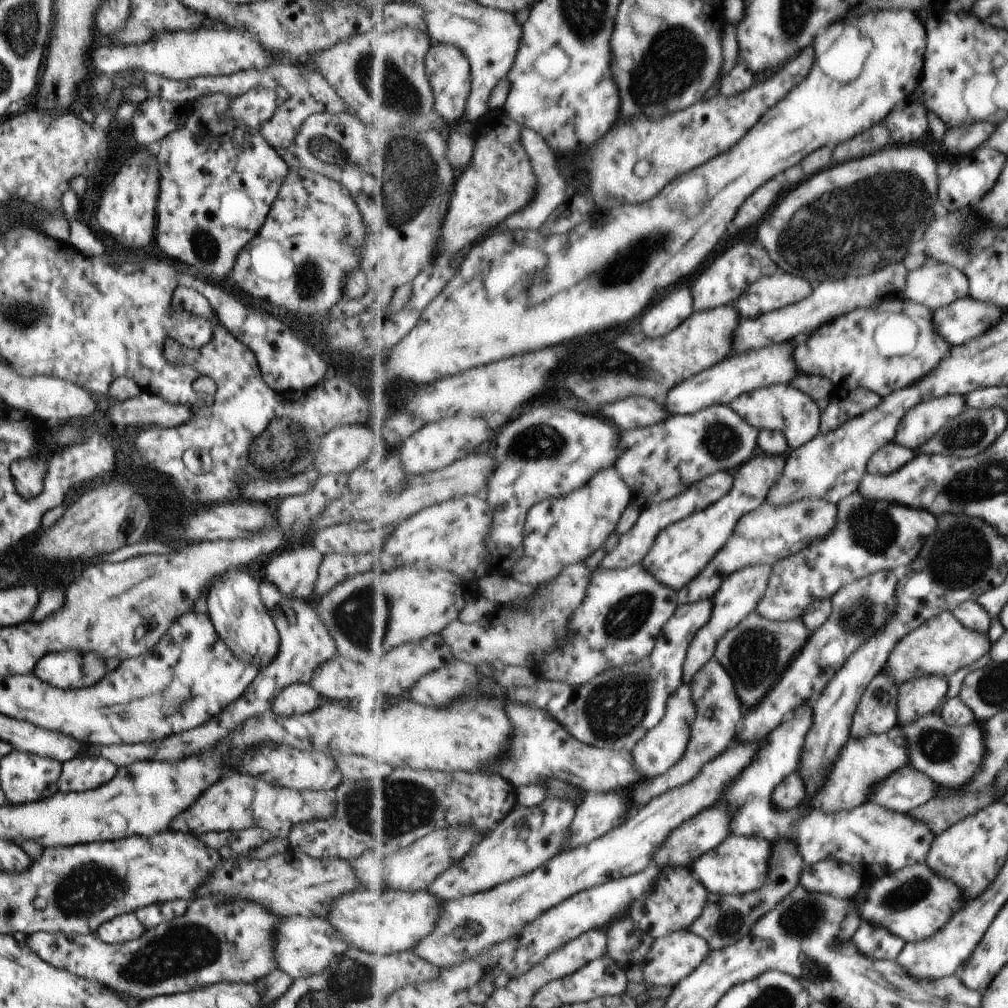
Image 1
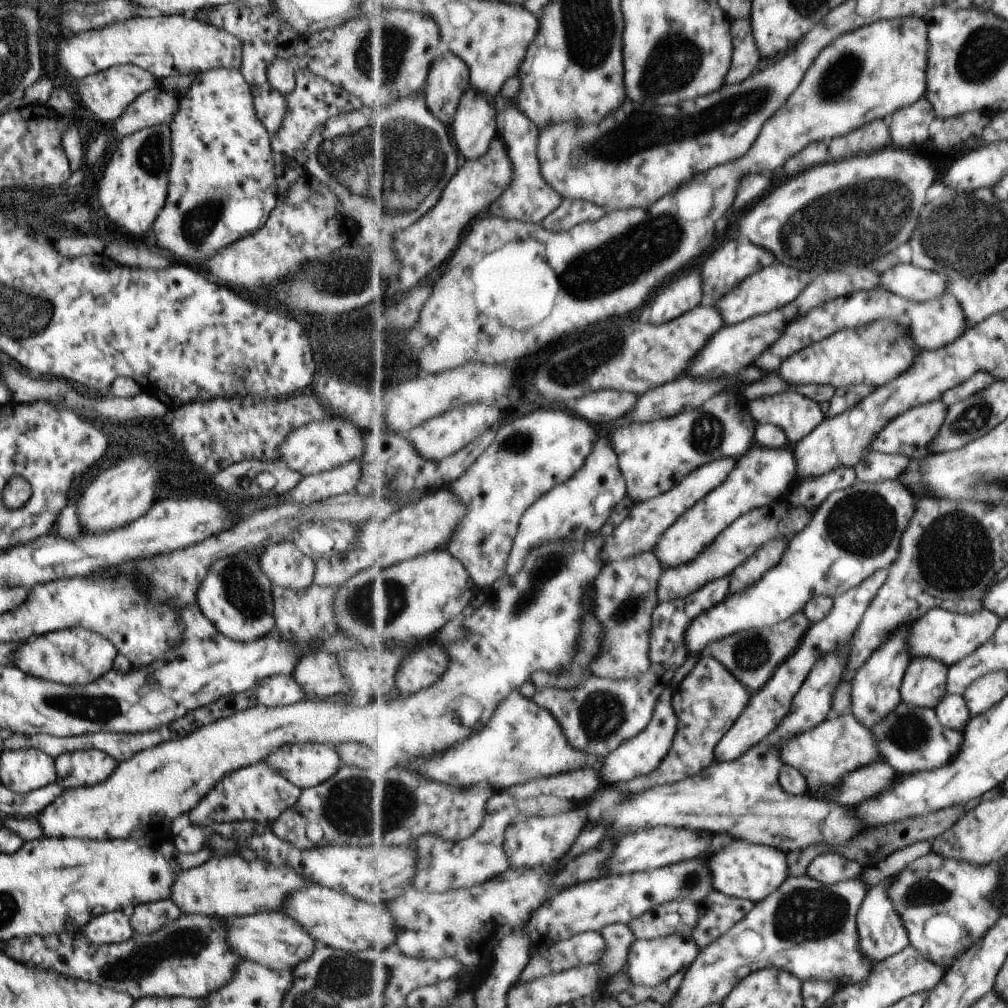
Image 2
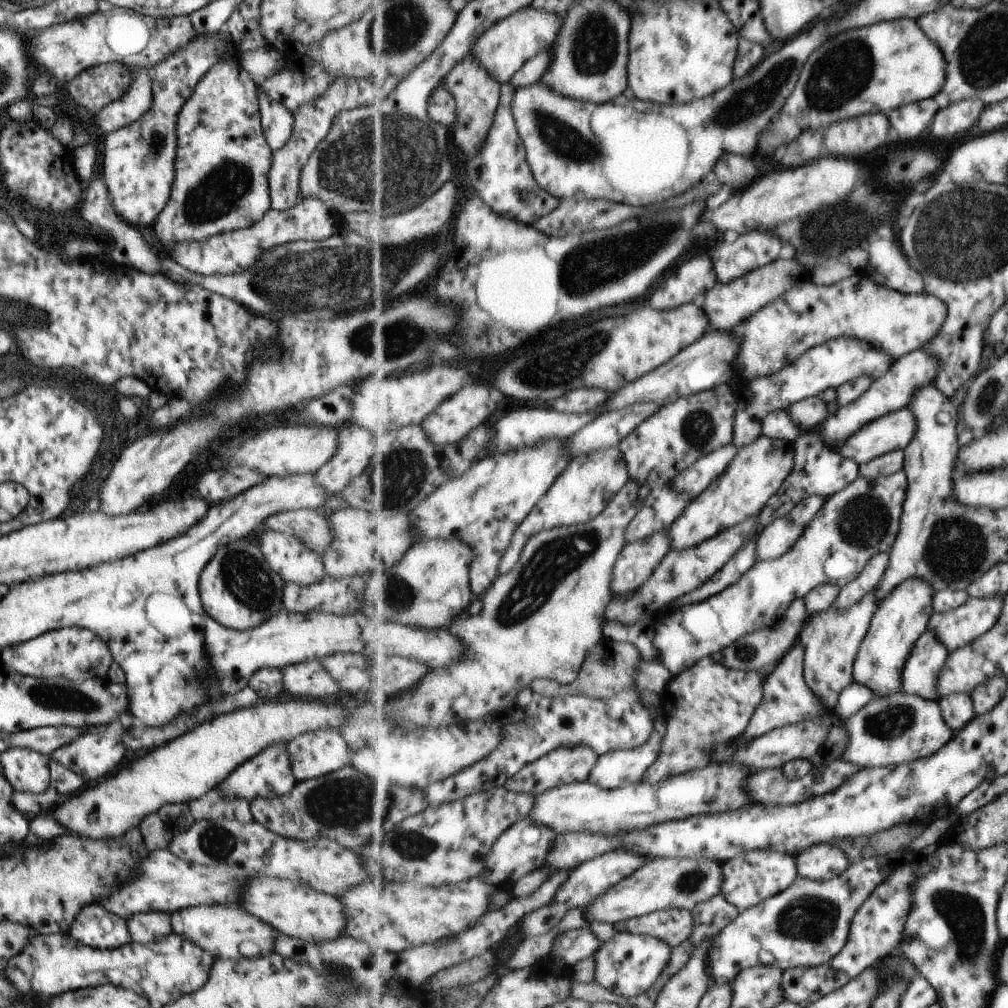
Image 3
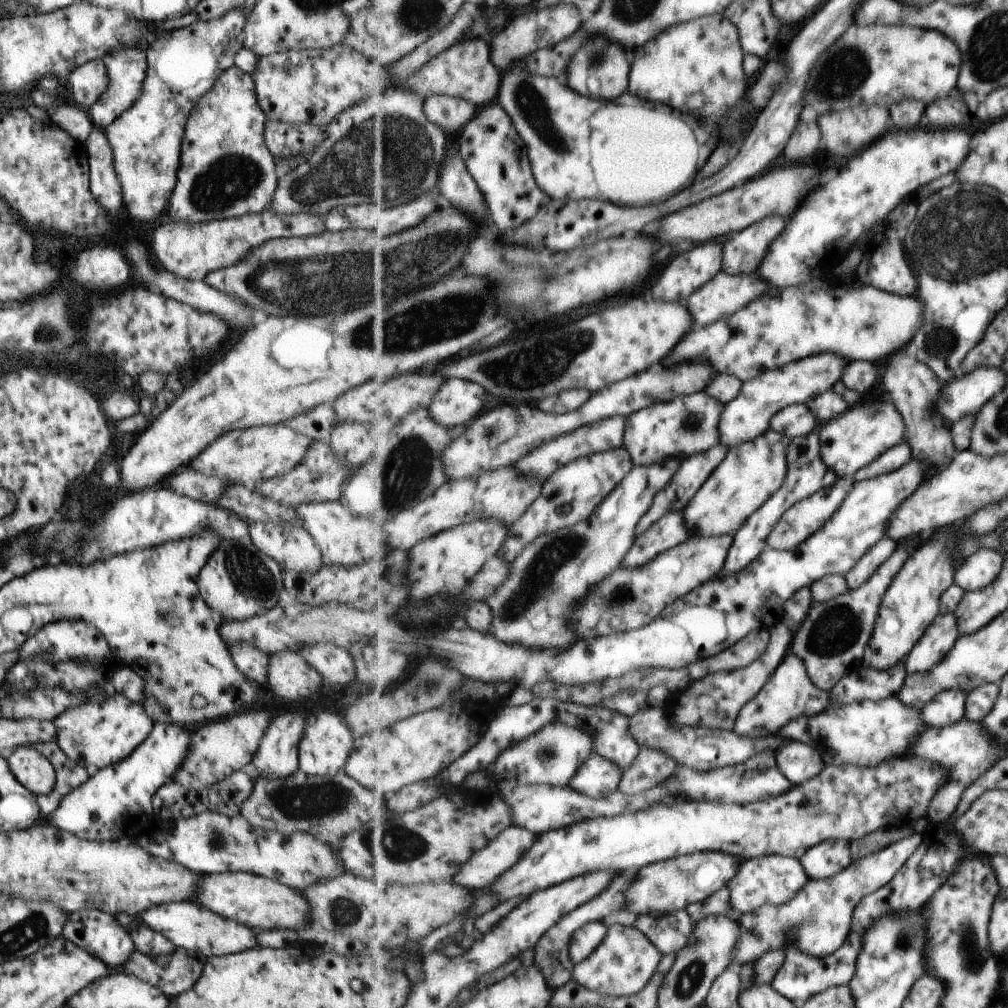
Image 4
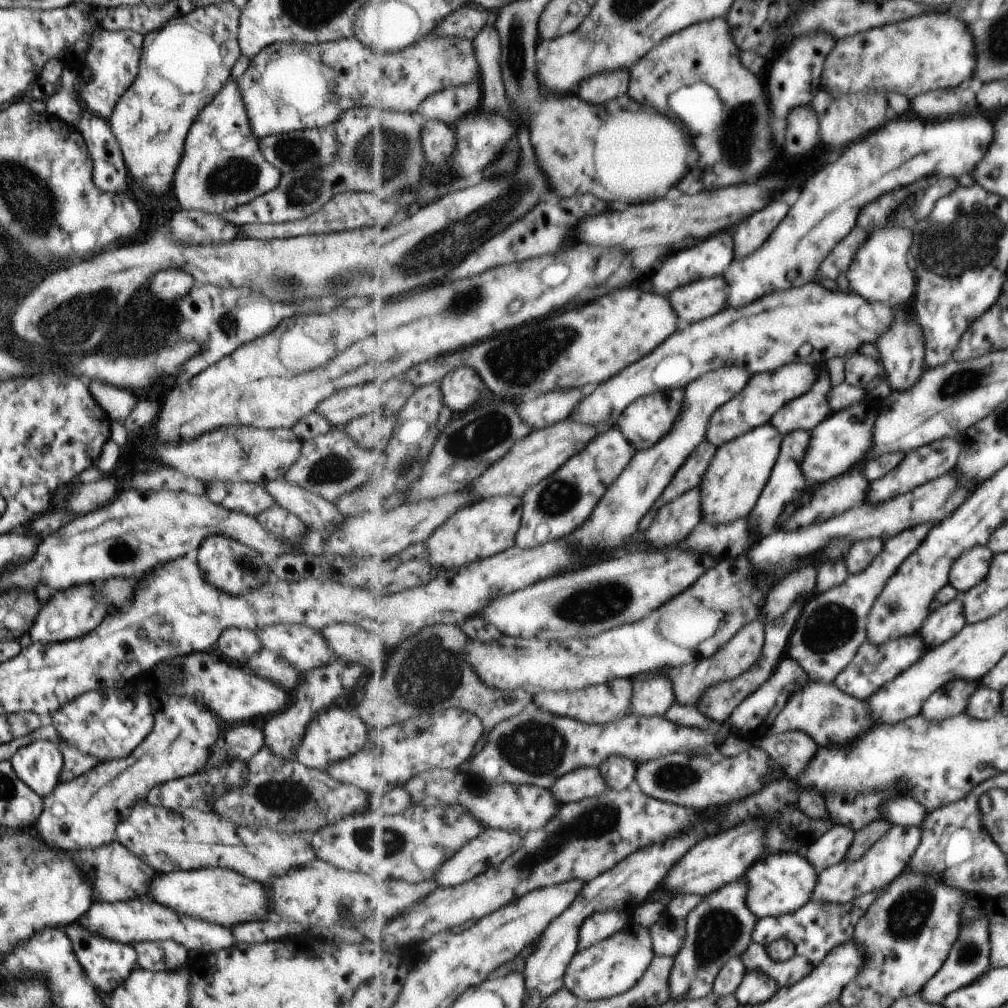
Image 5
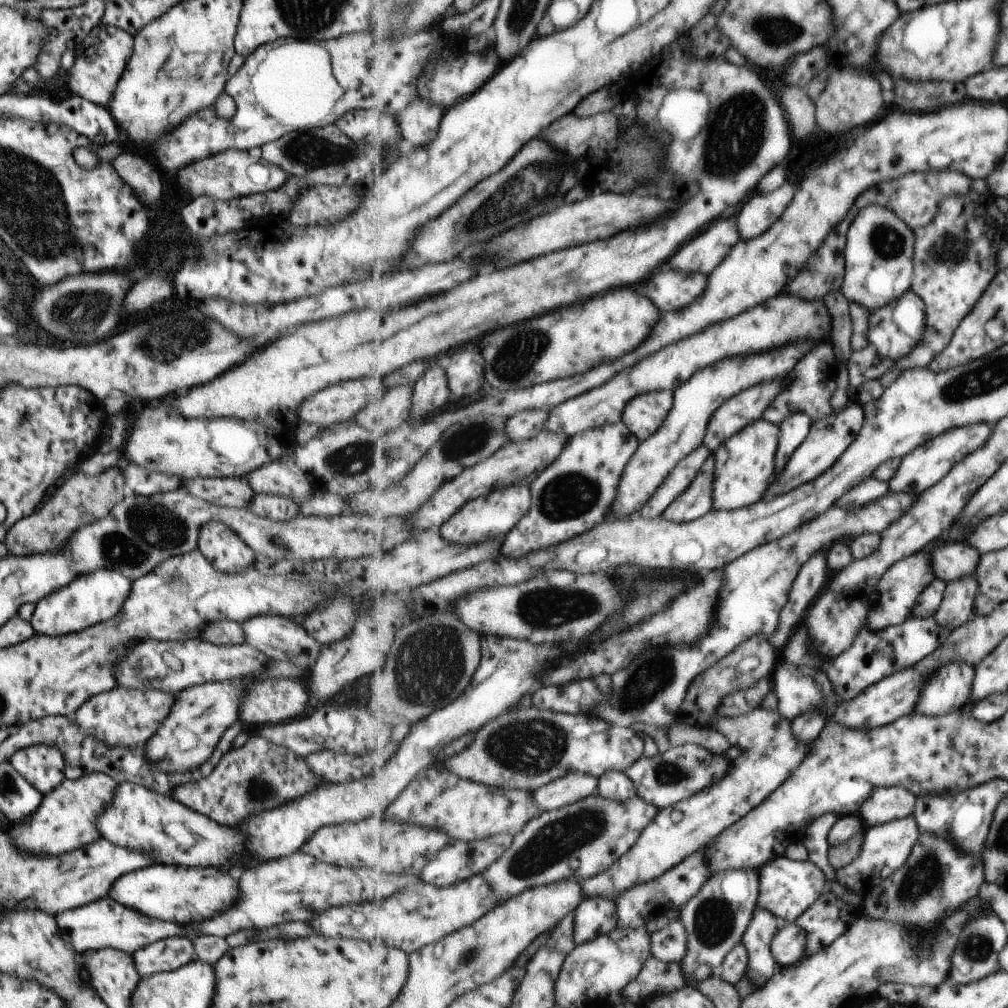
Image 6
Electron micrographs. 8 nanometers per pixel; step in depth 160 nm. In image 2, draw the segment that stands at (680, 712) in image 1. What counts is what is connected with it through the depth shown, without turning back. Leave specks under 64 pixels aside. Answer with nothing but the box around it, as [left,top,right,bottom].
[603,690,678,786]

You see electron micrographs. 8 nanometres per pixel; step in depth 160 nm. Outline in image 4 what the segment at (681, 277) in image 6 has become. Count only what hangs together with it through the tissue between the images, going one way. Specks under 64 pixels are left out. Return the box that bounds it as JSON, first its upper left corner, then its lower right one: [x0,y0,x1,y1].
[686,270,769,327]

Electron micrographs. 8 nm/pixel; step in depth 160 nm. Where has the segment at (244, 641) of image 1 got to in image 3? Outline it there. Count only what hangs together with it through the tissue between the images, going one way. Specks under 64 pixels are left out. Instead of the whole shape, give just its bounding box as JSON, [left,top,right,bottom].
[197,535,282,631]

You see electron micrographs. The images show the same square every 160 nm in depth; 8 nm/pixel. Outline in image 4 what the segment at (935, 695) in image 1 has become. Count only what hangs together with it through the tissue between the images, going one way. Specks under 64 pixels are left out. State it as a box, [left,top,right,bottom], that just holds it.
[906,614,960,673]

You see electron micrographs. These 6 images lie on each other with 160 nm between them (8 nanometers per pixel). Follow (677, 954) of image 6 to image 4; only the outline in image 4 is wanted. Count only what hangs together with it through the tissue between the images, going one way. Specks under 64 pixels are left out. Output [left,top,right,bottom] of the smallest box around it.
[632,910,696,955]

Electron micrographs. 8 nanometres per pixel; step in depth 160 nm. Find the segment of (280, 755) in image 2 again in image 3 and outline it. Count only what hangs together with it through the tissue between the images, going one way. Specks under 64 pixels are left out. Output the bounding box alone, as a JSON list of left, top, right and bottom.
[284,729,350,782]

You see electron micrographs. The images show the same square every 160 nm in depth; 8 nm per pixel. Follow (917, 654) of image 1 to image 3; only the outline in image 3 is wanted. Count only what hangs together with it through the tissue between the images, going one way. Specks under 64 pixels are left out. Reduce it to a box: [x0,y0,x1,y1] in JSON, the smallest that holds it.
[928,596,1004,653]

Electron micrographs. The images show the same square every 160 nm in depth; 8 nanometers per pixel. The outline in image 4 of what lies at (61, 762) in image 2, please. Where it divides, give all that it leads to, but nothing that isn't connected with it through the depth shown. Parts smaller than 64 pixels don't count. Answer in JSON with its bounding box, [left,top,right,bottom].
[52,691,151,773]

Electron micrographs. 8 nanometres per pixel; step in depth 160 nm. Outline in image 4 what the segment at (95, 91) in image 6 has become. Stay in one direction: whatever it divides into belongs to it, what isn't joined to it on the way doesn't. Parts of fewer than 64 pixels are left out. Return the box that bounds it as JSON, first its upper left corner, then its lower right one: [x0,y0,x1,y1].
[86,48,146,129]

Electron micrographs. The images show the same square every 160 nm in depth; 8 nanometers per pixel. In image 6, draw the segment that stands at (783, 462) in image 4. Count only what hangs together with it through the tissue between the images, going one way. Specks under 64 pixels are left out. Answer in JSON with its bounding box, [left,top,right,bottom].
[713,418,780,511]

